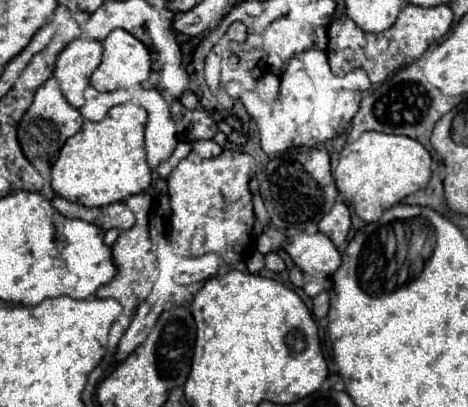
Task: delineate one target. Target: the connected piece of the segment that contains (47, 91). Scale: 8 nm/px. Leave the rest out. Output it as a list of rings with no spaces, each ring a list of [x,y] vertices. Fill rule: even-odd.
[[[48,78],[34,92],[34,102],[30,104],[30,108],[18,122],[18,140],[20,140],[20,144],[34,144],[32,148],[40,148],[40,154],[38,154],[40,158],[44,158],[46,162],[54,162],[60,148],[64,146],[64,142],[80,130],[82,122],[84,122],[84,116],[80,114],[80,110],[76,110],[74,106],[68,104],[56,78]]]

